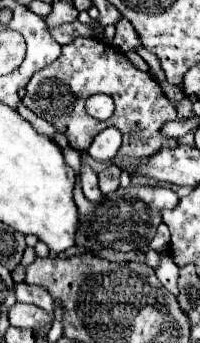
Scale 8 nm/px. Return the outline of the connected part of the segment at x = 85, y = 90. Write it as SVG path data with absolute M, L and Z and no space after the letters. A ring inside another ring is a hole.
M77 37L63 45L59 59L29 79L23 103L37 117L49 121L59 133L67 135L69 145L77 151L87 151L105 127L117 127L123 135L119 157L151 157L161 147L177 145L177 139L161 133L165 123L177 119L177 111L159 83L149 73L135 69L123 53L95 37ZM95 93L105 93L115 99L115 113L107 121L99 121L85 111L87 97Z

